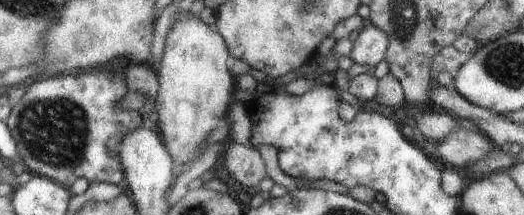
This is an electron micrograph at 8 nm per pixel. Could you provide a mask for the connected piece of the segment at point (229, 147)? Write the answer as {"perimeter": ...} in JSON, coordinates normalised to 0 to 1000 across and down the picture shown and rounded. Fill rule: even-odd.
{"perimeter":[[[431,665],[427,786],[447,823],[462,879],[485,870],[500,828],[508,828],[504,749],[487,688],[454,665]]]}

